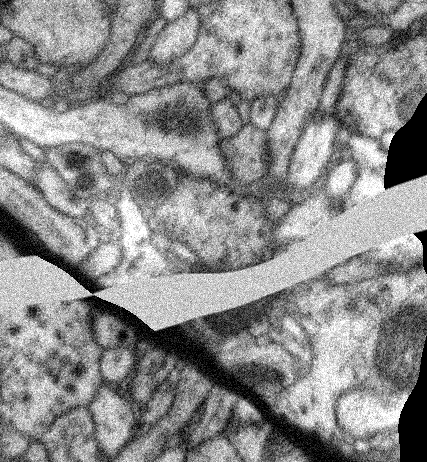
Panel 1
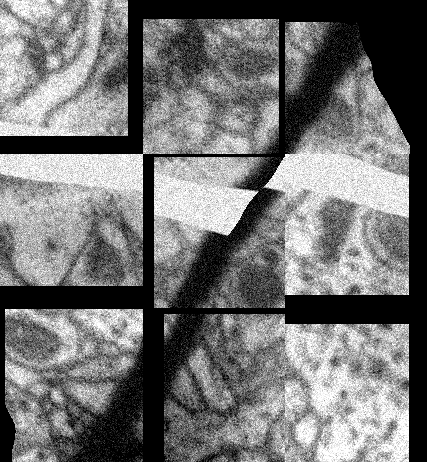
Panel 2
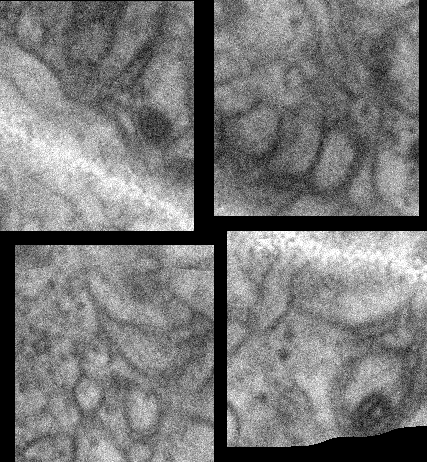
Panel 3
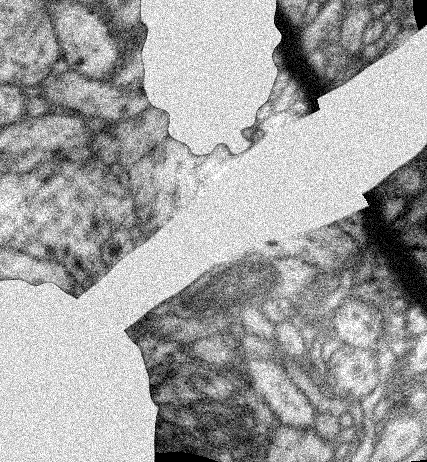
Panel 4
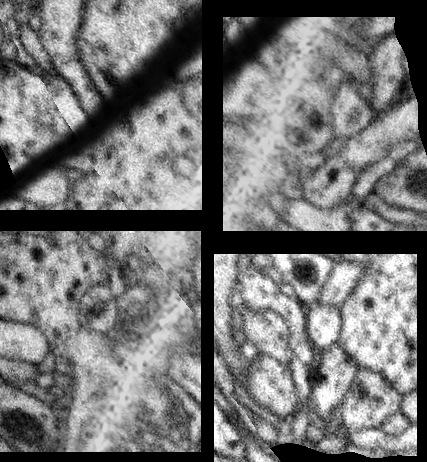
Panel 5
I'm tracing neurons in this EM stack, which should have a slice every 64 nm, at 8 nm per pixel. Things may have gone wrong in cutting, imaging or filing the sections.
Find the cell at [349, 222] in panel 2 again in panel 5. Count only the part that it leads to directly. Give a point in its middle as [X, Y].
[384, 330]

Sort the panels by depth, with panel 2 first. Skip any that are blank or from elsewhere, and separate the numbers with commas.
2, 3, 1, 5, 4

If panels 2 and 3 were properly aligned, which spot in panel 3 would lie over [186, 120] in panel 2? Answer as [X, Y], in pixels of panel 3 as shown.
[251, 78]

